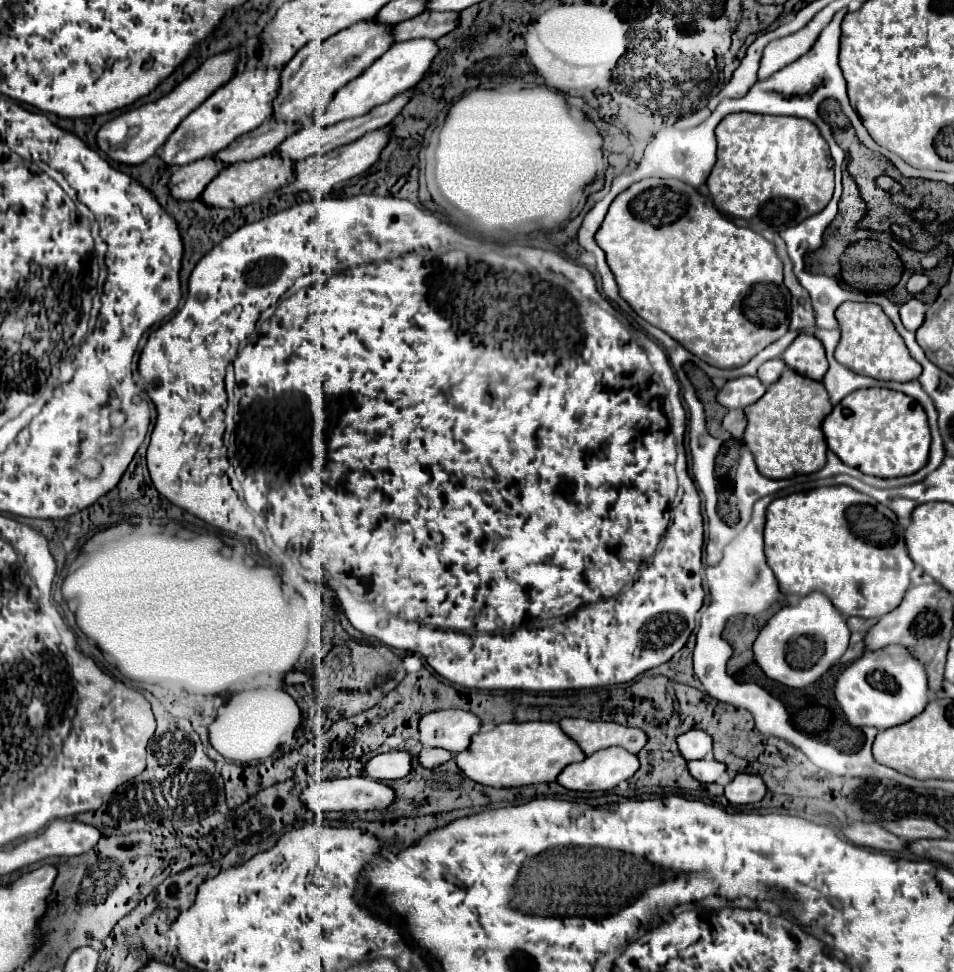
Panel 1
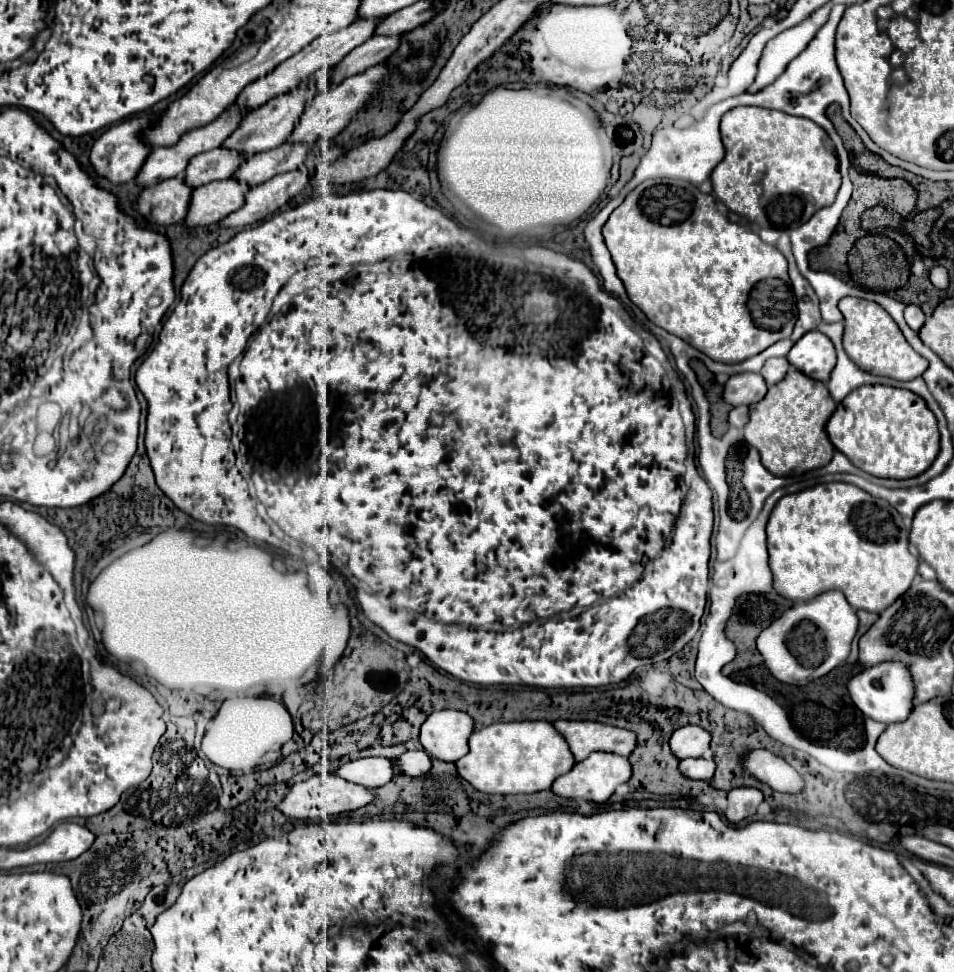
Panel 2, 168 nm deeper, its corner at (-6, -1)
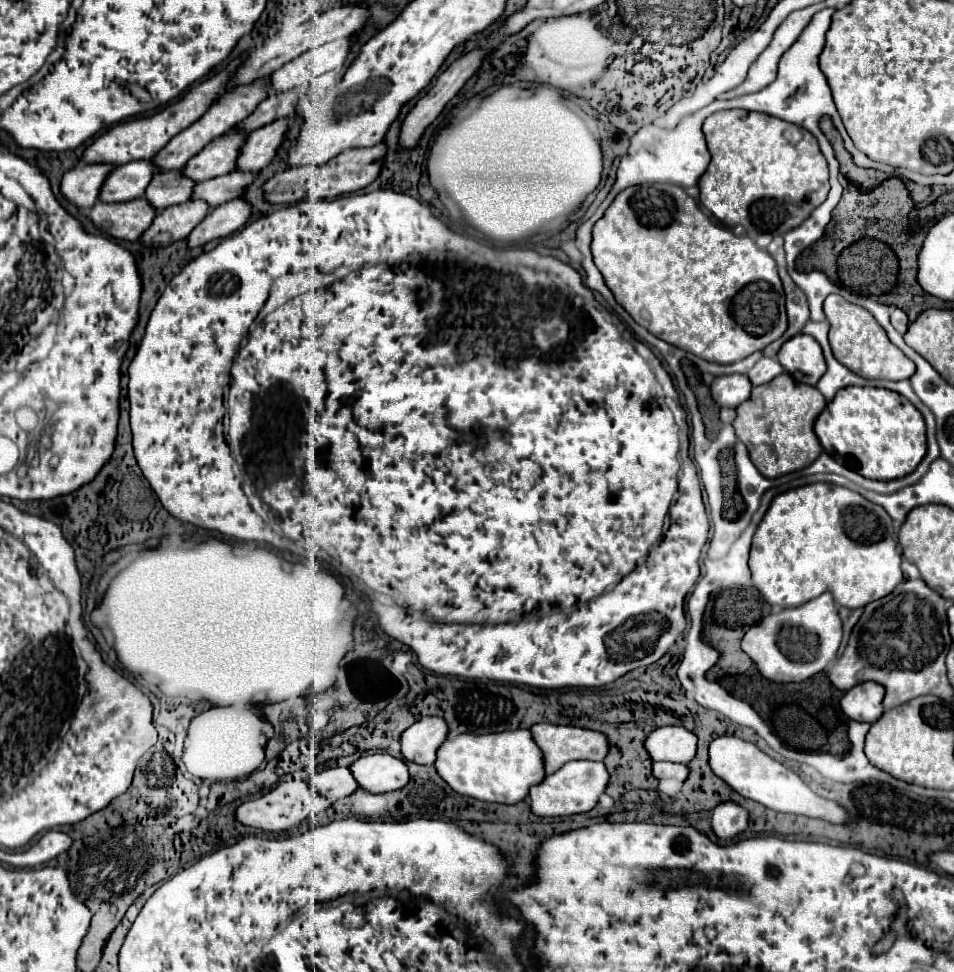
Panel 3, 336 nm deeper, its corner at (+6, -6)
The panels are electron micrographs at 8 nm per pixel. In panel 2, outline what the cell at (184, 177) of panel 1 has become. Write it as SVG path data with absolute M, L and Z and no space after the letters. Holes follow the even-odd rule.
M184 177L166 179L162 183L146 187L136 201L138 213L160 225L184 221L188 215L192 191L194 187L190 187Z

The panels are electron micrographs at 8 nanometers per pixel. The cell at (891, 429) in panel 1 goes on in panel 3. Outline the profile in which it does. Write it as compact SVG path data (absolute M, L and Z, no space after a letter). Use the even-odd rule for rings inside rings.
M848 386L816 418L814 432L824 450L848 470L872 480L896 480L916 470L926 454L922 414L898 392L886 388Z

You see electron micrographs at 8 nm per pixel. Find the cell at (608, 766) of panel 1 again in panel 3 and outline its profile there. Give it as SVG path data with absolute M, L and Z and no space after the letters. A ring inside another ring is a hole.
M588 760L570 761L566 766L558 768L554 774L546 776L540 784L530 788L530 810L542 818L556 816L572 816L580 812L588 812L596 806L600 794L606 790L608 772L602 762Z

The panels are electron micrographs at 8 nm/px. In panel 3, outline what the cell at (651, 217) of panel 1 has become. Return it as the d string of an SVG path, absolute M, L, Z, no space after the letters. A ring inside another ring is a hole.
M640 184L640 186L630 186L626 190L622 190L614 202L608 206L606 214L596 222L594 232L592 232L592 254L594 254L594 264L598 266L598 270L602 272L606 286L612 290L616 302L620 306L626 308L626 312L640 324L644 326L648 332L652 332L654 336L658 336L660 340L674 344L686 352L696 354L702 360L708 362L716 362L716 364L732 364L738 362L746 356L750 356L756 350L762 350L764 346L768 346L770 342L778 340L786 326L786 308L784 308L784 288L780 282L780 276L776 272L776 262L774 258L768 254L768 246L772 242L773 235L770 232L756 232L752 236L746 234L746 230L742 226L728 228L720 224L714 224L694 202L694 198L690 198L682 186L674 186L674 184Z

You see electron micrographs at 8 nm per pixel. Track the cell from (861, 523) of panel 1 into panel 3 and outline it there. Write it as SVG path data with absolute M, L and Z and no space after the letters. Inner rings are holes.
M816 482L778 494L772 500L754 534L748 566L752 570L752 584L768 604L790 608L830 592L838 606L862 608L890 594L890 590L904 580L900 562L902 558L896 550L896 540L892 538L892 518L886 514L886 510L882 510L882 506L848 488Z

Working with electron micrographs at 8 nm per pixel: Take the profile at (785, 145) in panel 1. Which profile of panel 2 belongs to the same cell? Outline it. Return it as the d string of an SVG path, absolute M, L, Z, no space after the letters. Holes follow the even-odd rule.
M738 107L738 109L732 109L728 111L724 117L722 117L722 123L720 123L720 133L722 133L722 143L726 147L726 157L718 163L718 167L712 171L712 185L714 185L714 195L734 213L742 215L744 219L748 219L750 223L754 225L760 225L760 227L798 227L802 225L804 221L808 221L818 209L822 207L828 207L834 203L836 199L836 193L840 189L840 171L838 171L838 159L836 155L826 149L826 147L832 147L828 143L828 135L822 127L818 127L814 121L810 119L802 119L802 117L794 117L794 115L786 115L782 111L768 111L768 109L762 109L762 107Z

